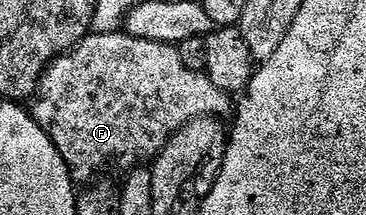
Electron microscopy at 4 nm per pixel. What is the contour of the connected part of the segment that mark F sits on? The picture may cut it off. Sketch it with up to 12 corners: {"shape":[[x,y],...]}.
{"shape":[[88,34],[29,111],[72,181],[159,155],[228,93],[173,44]]}

